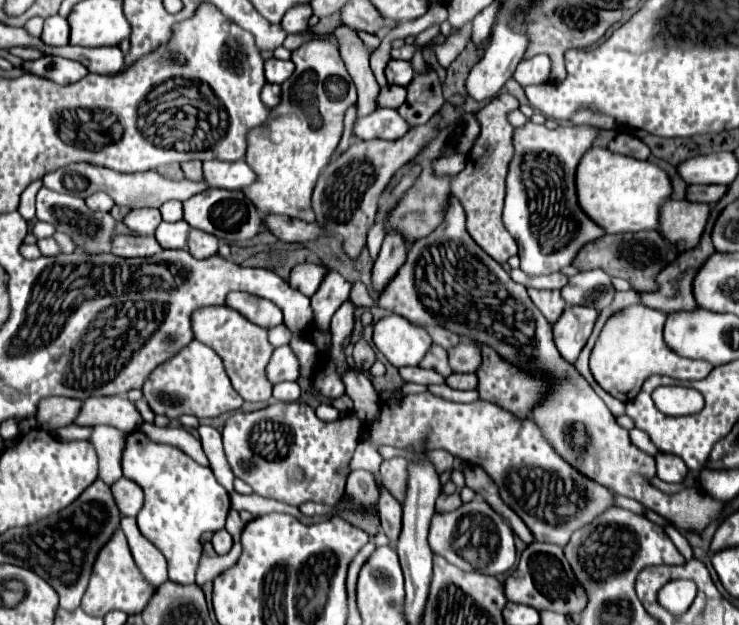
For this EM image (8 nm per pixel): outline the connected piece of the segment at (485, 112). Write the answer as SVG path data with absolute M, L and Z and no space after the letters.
M498 95L488 105L484 105L476 119L480 119L480 135L468 153L466 169L454 175L452 193L460 199L466 209L466 227L470 237L498 263L506 263L512 255L518 253L518 245L514 237L506 231L502 223L502 207L504 207L504 179L508 173L508 163L514 155L512 147L512 131L514 127L508 123L506 113L518 109L518 101L512 95Z

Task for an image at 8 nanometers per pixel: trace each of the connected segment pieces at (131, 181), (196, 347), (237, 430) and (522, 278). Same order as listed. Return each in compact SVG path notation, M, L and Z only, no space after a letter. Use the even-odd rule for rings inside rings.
M72 163L72 165L66 165L66 167L54 171L54 173L44 175L44 179L42 179L44 187L56 189L56 191L58 191L58 183L60 181L62 181L62 187L64 189L70 189L74 195L88 197L88 195L92 195L96 191L104 191L104 193L108 193L114 199L116 205L124 205L124 207L130 207L130 209L138 209L138 207L160 207L164 201L170 201L170 199L186 201L192 195L202 193L202 191L208 189L208 185L204 181L188 181L188 179L172 181L172 179L166 179L166 177L158 175L156 171L116 173L112 169L90 165L90 163Z
M196 339L182 347L182 351L168 359L168 363L156 367L156 371L146 379L142 393L156 415L166 415L170 419L178 419L182 415L194 415L198 419L218 417L240 409L244 403L244 399L230 387L222 359L208 345ZM206 387L210 387L210 391L206 391Z
M294 401L274 403L254 413L236 411L226 421L222 439L226 459L234 475L248 483L256 495L278 499L296 507L304 501L334 507L344 495L348 475L346 467L358 445L360 429L362 425L360 419L356 419L356 413L348 413L332 423L326 423L316 417L310 405Z
M512 269L512 279L516 283L522 283L524 287L534 287L534 289L562 289L568 283L568 277L562 273L552 273L552 275L540 275L540 277L528 277L520 269Z

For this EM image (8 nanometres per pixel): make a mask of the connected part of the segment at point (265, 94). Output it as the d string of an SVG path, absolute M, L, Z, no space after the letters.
M266 83L266 87L262 89L260 93L264 105L268 107L276 107L280 103L280 85L274 85L274 83Z

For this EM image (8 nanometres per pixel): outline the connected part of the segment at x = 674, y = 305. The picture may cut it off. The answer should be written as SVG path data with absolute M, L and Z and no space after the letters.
M708 223L706 229L704 229L704 235L700 239L700 243L690 249L690 251L684 251L680 253L668 267L664 267L664 271L660 271L660 275L656 275L656 283L658 283L658 289L656 291L638 291L640 295L640 301L652 309L658 309L662 313L674 313L674 311L692 311L696 309L696 301L694 301L694 295L692 295L692 281L694 281L694 275L698 273L698 269L704 265L704 261L714 253L714 245L710 241L710 231L712 231L712 225L714 223Z

